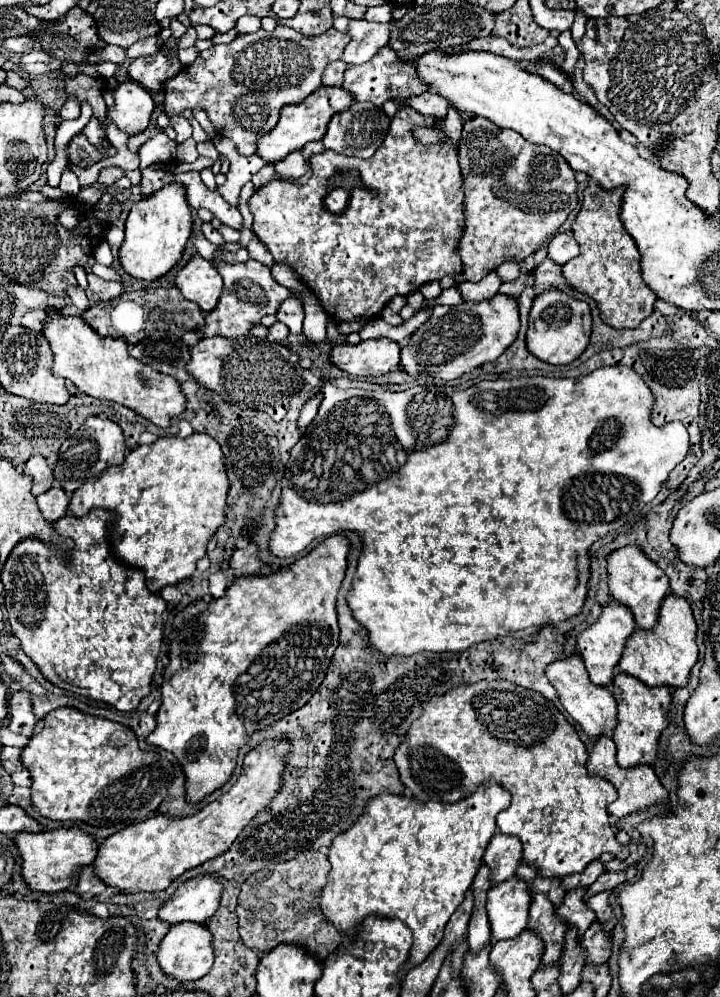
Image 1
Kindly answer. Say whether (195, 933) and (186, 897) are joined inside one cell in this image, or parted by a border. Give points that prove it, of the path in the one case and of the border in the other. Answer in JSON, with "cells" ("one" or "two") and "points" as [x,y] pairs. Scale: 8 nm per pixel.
{"cells":"two","points":[[170,927],[182,923],[197,923],[202,925],[208,925]]}

